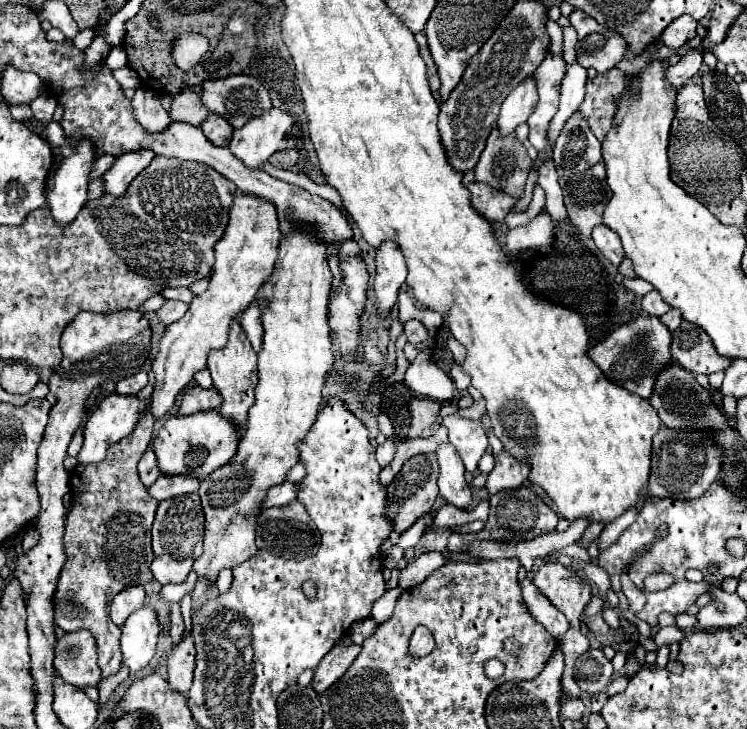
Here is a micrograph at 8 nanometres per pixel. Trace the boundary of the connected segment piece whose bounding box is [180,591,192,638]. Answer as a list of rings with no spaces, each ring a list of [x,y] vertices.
[[[192,591],[180,601],[180,609],[184,615],[184,623],[186,623],[184,638],[190,633],[190,627],[192,627],[192,599],[190,599],[190,595],[192,595]]]

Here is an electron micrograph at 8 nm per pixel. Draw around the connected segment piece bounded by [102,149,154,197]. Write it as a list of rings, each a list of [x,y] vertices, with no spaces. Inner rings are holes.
[[[140,149],[140,151],[130,151],[130,153],[122,153],[116,157],[114,165],[102,175],[104,181],[104,193],[112,195],[112,197],[122,197],[128,189],[128,185],[132,183],[132,179],[150,165],[150,161],[154,159],[154,153],[148,149]]]

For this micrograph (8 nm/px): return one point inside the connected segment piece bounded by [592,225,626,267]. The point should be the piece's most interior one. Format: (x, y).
(606, 240)

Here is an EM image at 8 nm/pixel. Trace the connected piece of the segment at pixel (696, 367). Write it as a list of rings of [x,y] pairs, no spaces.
[[[682,321],[682,325],[672,333],[670,353],[690,373],[710,375],[724,371],[730,365],[730,359],[716,351],[708,333],[688,321]]]

